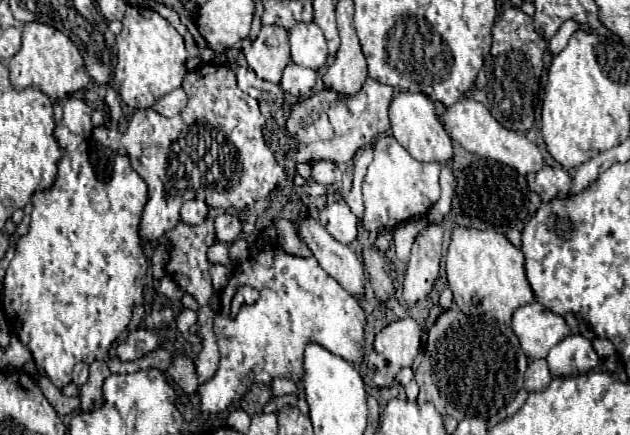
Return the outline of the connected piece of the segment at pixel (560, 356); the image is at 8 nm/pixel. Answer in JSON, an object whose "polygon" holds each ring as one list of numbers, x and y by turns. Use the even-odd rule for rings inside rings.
{"polygon":[[575,334,563,338,557,346,549,350,547,364,553,376,571,376,575,372,583,374,593,370,599,364,599,356,595,354,587,338],[575,356,577,356,577,368,575,368]]}

